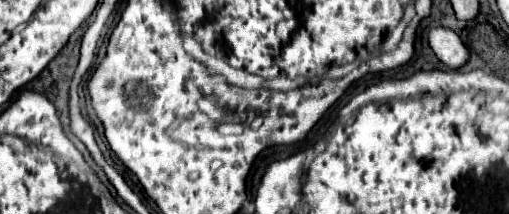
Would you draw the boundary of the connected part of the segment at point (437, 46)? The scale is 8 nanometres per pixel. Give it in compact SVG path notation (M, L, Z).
M432 27L428 31L428 43L436 57L452 69L458 69L468 61L468 49L452 29Z

